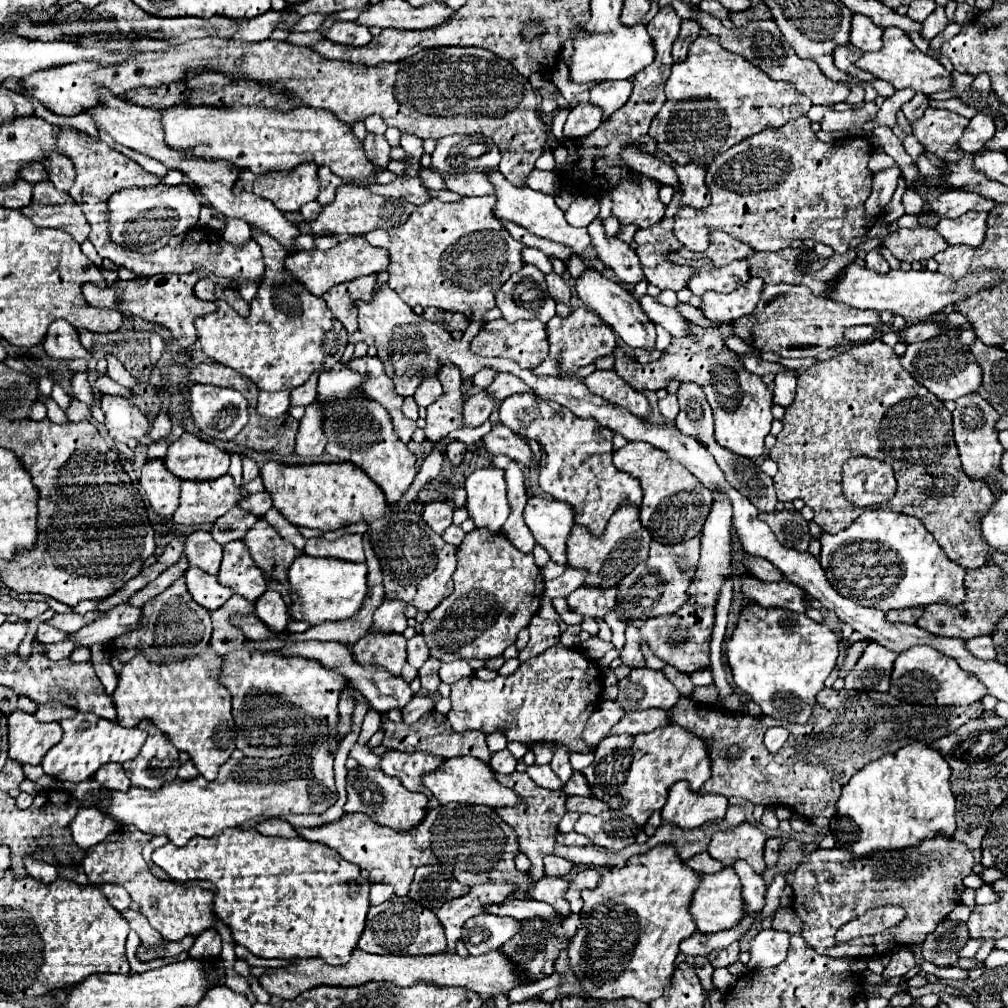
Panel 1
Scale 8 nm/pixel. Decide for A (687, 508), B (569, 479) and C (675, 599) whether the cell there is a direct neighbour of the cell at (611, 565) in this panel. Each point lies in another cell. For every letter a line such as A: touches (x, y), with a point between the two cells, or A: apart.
A: touches (643, 525)
B: touches (608, 520)
C: touches (635, 567)

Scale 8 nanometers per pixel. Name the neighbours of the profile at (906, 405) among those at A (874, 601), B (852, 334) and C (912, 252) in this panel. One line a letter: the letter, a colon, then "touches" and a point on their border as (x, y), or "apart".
A: touches (932, 535)
B: touches (861, 342)
C: apart

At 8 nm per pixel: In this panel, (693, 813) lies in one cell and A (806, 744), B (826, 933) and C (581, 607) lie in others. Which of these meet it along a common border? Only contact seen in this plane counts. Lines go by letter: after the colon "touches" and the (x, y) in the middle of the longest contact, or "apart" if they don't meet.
A: touches (715, 793)
B: apart
C: apart

